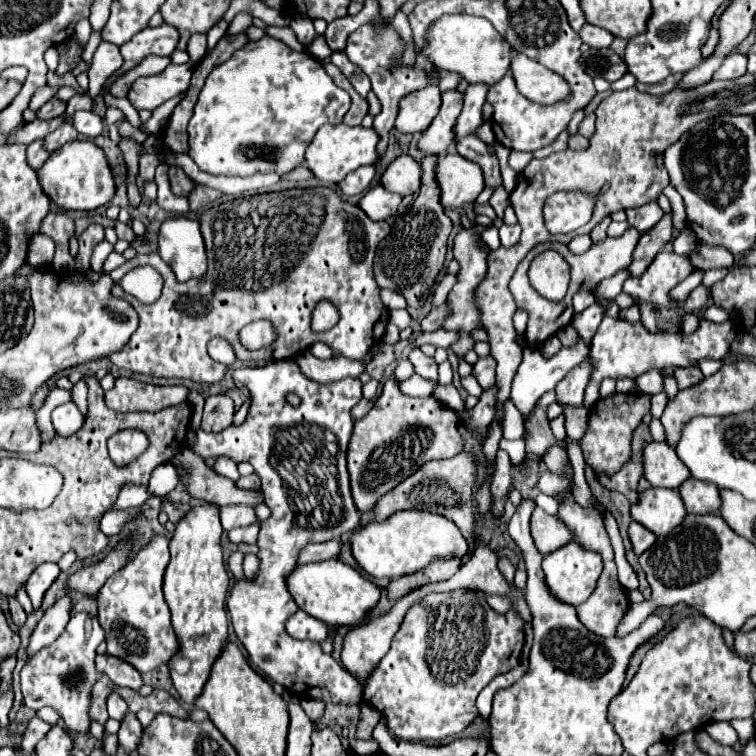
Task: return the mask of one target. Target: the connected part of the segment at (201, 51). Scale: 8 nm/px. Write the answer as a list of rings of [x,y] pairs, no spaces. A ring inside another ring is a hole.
[[[195,33],[190,37],[186,51],[190,55],[190,61],[196,65],[206,55],[206,33]]]

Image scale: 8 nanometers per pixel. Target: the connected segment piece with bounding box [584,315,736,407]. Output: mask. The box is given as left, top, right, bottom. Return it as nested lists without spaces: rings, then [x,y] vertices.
[[[604,315],[592,343],[590,343],[590,355],[592,355],[592,381],[588,381],[586,397],[584,397],[584,407],[592,407],[600,395],[598,395],[598,383],[604,377],[612,379],[622,379],[622,377],[632,377],[636,379],[640,373],[646,373],[650,369],[666,369],[666,367],[692,367],[698,365],[702,359],[722,359],[730,343],[736,339],[736,327],[732,321],[724,323],[714,323],[702,319],[698,329],[694,333],[652,333],[644,329],[644,325],[624,321],[620,317],[608,317]]]

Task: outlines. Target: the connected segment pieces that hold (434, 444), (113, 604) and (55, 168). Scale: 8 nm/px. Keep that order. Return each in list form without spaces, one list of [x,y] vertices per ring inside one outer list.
[[[388,379],[374,409],[354,423],[348,445],[348,473],[356,509],[368,513],[382,495],[420,469],[426,461],[458,455],[462,449],[458,425],[460,421],[454,417],[454,411],[434,397],[406,397],[398,391],[396,379]]]
[[[154,537],[132,563],[114,573],[98,593],[98,621],[104,625],[108,653],[132,663],[140,673],[152,671],[178,651],[178,641],[170,625],[168,605],[162,595],[162,575],[168,565],[166,539]]]
[[[72,141],[50,153],[48,161],[38,171],[40,187],[60,209],[66,211],[94,211],[106,205],[114,195],[114,179],[106,155],[92,141]]]

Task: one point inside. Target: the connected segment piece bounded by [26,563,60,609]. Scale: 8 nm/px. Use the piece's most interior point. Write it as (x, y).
(43, 576)

